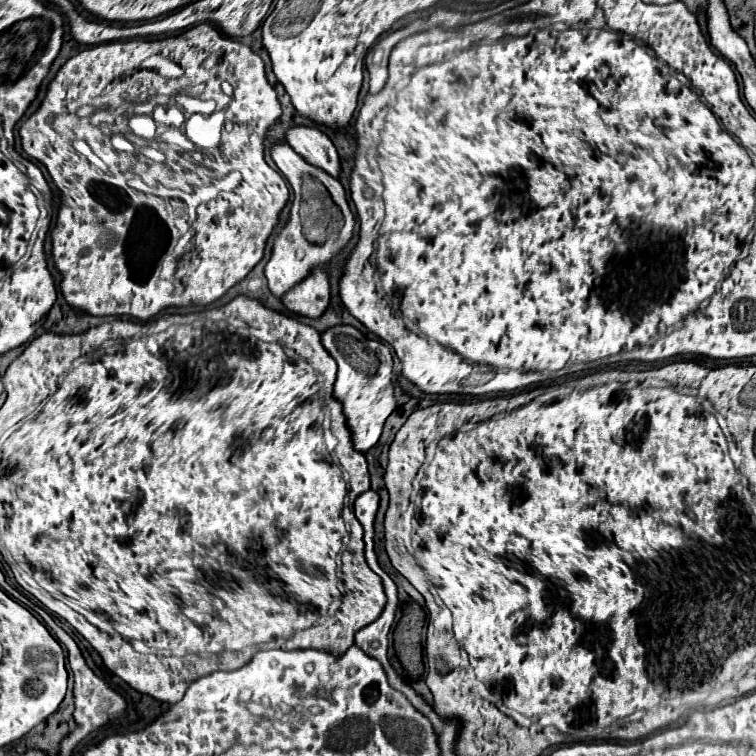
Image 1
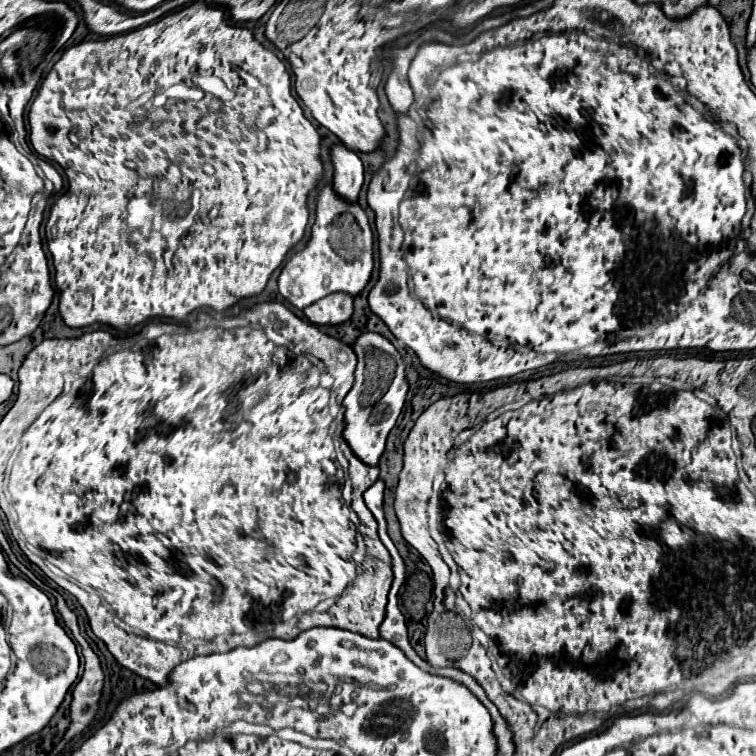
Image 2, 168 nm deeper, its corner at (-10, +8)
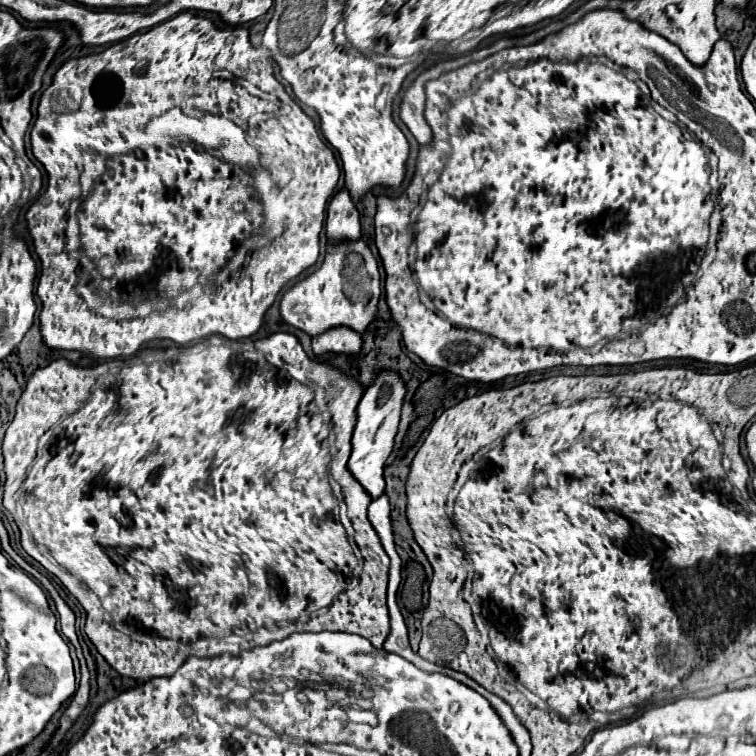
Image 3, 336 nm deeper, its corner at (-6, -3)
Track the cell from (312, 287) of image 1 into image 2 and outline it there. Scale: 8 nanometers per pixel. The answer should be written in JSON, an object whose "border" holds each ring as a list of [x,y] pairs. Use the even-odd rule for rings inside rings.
{"border":[[[344,294],[326,296],[324,300],[318,300],[316,304],[312,304],[312,308],[304,310],[306,318],[316,326],[344,324],[344,322],[348,322],[352,318],[352,312],[354,312],[352,298],[344,296]]]}

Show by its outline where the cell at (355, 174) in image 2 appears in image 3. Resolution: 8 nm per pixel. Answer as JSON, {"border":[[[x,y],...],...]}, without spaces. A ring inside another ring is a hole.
{"border":[[[340,189],[326,211],[326,235],[330,241],[358,239],[360,237],[360,217],[350,191]]]}

